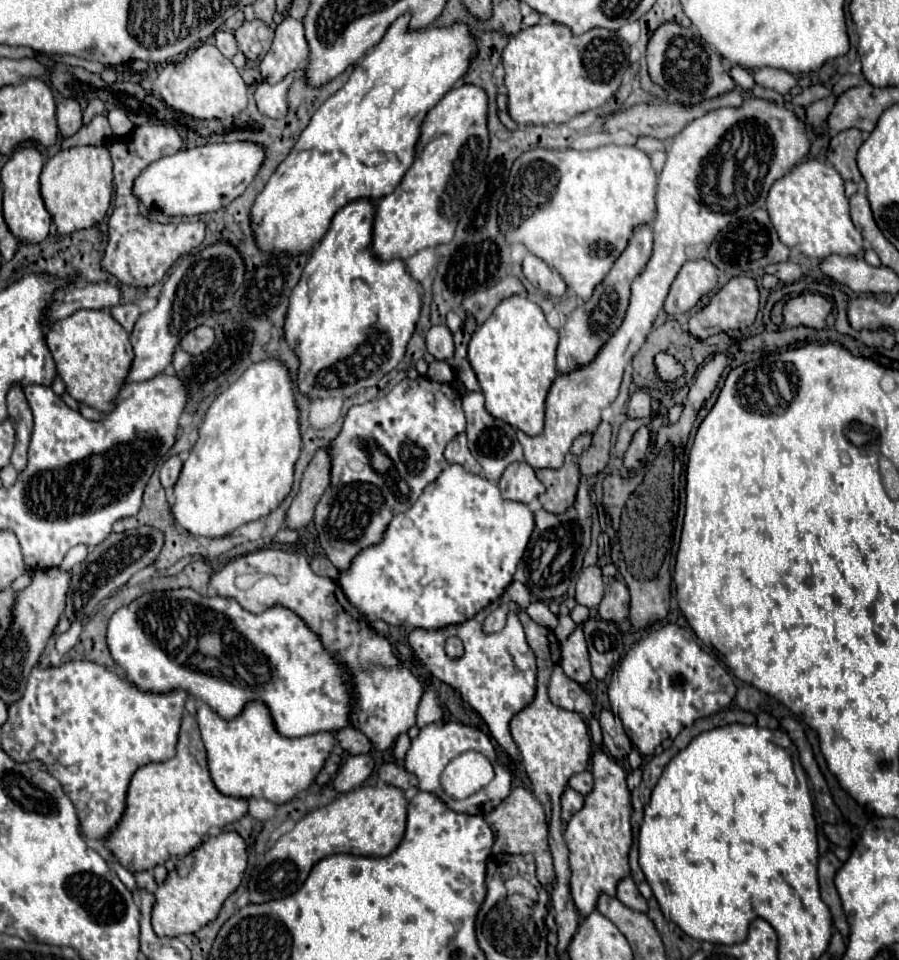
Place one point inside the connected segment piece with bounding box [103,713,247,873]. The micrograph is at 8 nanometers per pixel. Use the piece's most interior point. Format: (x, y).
(170, 806)

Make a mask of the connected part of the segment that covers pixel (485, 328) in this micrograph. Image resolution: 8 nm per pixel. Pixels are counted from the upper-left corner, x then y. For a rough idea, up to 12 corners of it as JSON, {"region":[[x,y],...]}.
{"region":[[525,295],[469,341],[495,419],[543,431],[557,339]]}

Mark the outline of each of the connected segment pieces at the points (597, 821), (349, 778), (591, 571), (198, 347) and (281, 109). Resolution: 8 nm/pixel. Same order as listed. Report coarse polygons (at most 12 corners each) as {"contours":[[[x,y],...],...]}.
{"contours":[[[591,759],[593,789],[563,833],[581,915],[629,875],[623,765]],[[369,753],[347,757],[333,785],[347,793],[373,773]],[[597,565],[577,579],[579,605],[597,607],[603,599],[603,579]],[[207,325],[191,329],[179,347],[201,355],[211,347],[215,333]],[[287,75],[281,83],[259,83],[255,101],[263,115],[283,117],[287,113],[285,93],[295,77]]]}

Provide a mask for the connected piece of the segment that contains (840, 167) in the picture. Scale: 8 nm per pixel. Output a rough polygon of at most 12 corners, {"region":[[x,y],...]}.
{"region":[[845,129],[829,139],[827,161],[845,181],[861,181],[855,155],[863,137]]}

